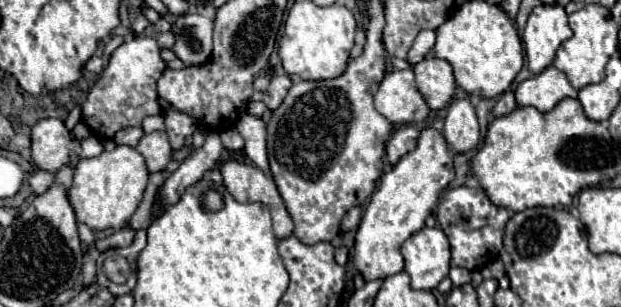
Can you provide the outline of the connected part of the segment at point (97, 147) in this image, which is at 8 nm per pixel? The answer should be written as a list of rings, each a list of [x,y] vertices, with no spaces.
[[[94,135],[82,140],[81,147],[83,158],[96,157],[104,151],[104,143]]]

